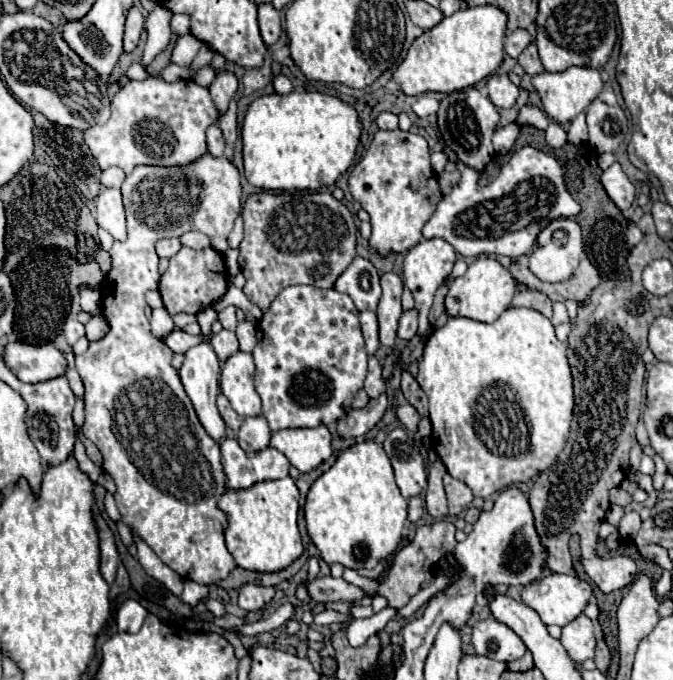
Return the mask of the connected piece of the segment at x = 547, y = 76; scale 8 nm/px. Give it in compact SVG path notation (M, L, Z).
M570 67L562 73L538 73L532 77L532 85L536 87L542 105L544 105L544 113L554 119L560 125L570 123L578 113L586 111L588 105L598 97L598 93L602 91L602 77L600 77L600 69L592 69L592 67Z

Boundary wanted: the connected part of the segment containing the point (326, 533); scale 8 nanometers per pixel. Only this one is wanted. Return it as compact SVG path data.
M364 441L340 453L336 463L312 483L306 495L304 517L320 557L328 565L340 563L358 571L374 569L396 551L408 517L406 509L408 501L398 491L384 449L374 441Z

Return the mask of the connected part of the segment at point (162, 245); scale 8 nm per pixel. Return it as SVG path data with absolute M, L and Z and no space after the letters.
M160 239L158 243L156 243L156 251L158 251L158 257L166 257L166 259L170 259L170 257L174 257L178 251L182 249L182 243L180 243L180 239Z

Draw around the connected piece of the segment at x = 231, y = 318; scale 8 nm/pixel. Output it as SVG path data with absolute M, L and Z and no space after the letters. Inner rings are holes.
M226 307L226 309L222 309L220 313L218 313L218 319L220 319L220 323L222 323L222 327L224 329L228 329L228 331L234 331L236 329L236 307Z

